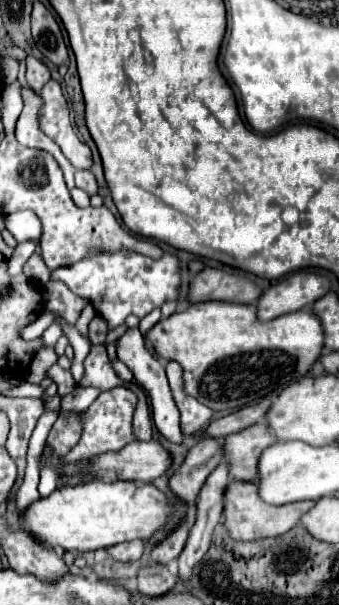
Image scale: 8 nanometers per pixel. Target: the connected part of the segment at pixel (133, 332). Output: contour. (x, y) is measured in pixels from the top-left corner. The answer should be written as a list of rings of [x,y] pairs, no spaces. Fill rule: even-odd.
[[[131,328],[127,334],[121,336],[119,346],[117,346],[117,356],[123,364],[127,364],[131,368],[131,372],[135,374],[135,380],[147,390],[149,398],[151,398],[151,412],[153,412],[153,422],[157,426],[157,430],[173,444],[181,444],[185,434],[181,430],[181,414],[173,402],[169,384],[167,384],[167,376],[165,376],[165,366],[145,348],[143,336],[139,332],[139,328]]]

